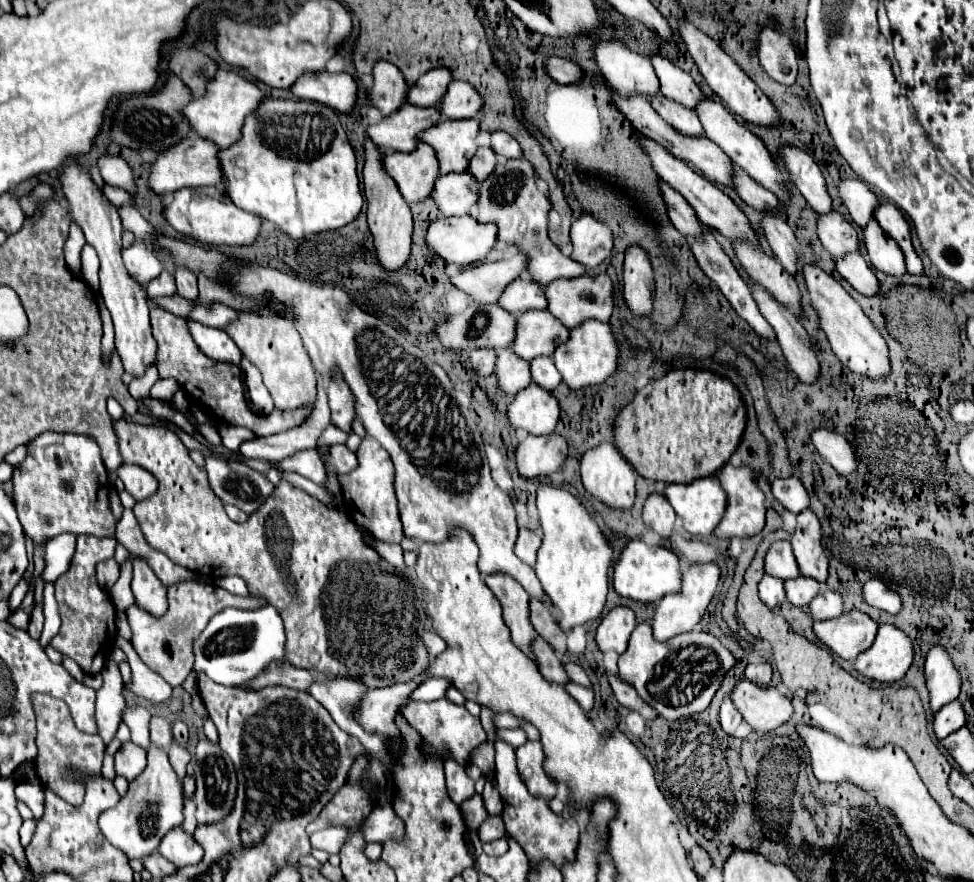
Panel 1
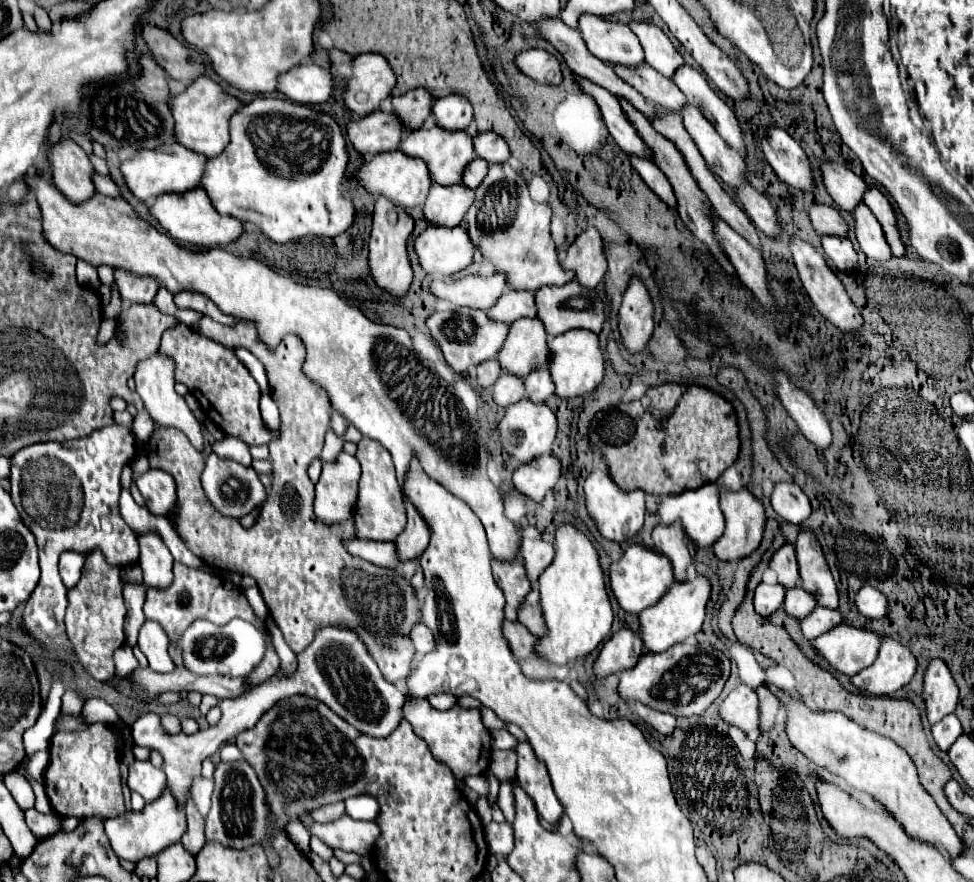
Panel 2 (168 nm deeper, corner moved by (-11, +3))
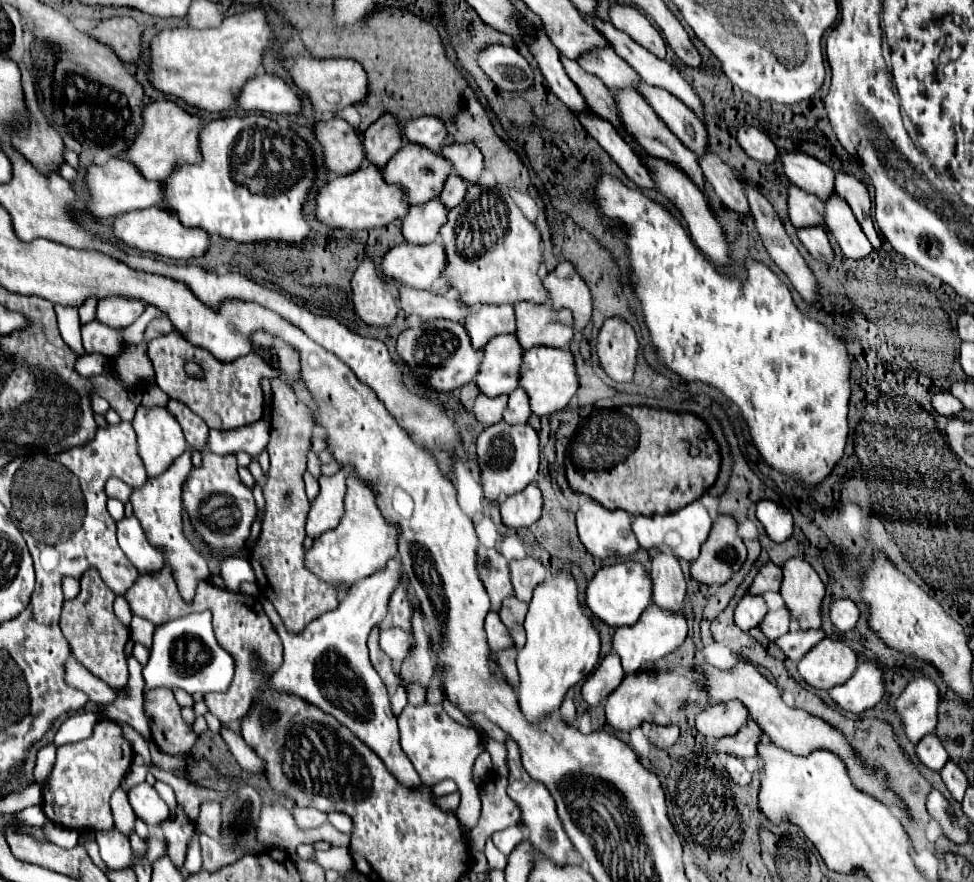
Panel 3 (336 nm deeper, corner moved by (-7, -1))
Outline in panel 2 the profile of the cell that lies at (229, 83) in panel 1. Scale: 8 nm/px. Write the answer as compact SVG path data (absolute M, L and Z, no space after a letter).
M199 77L183 93L171 97L171 111L175 117L175 137L185 147L203 153L207 157L219 155L231 141L229 137L229 119L243 107L243 101L227 93L211 77Z

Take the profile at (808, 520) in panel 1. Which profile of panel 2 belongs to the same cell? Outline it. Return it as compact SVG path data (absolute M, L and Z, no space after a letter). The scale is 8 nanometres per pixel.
M801 529L795 541L795 549L803 589L813 593L821 605L835 609L839 601L837 585L815 533L811 533L811 529Z

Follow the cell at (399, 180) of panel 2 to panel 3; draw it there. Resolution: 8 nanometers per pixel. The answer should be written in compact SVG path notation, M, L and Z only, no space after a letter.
M361 165L355 173L339 177L331 175L327 185L323 185L315 195L315 217L327 229L347 229L347 231L365 231L375 227L385 227L395 219L407 215L407 203L403 189L399 185L389 185L383 181L381 169L377 165Z

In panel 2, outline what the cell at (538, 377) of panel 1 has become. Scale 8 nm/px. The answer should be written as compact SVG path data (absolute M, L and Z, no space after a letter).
M543 367L543 369L537 369L535 373L529 373L525 377L525 389L527 389L527 397L537 403L551 397L555 393L555 383L551 381L551 371L547 367Z

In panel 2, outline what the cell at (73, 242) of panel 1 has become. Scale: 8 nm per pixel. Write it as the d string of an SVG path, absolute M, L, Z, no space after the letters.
M77 261L77 279L79 279L79 283L85 285L85 287L99 289L99 285L101 285L99 275L97 275L97 267L87 265L87 261Z

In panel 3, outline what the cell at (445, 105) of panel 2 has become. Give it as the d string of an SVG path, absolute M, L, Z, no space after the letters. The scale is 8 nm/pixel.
M421 117L405 123L401 127L401 135L409 143L423 145L425 149L433 149L433 153L439 153L443 141L447 139L447 129L437 117Z

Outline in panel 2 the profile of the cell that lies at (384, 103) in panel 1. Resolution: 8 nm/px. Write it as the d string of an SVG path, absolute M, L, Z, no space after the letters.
M363 53L357 55L353 61L353 73L347 81L347 93L345 97L345 105L347 109L351 109L353 113L365 117L367 113L373 113L379 109L381 101L391 97L391 89L395 87L395 73L391 69L391 65L387 65L387 59L379 53Z

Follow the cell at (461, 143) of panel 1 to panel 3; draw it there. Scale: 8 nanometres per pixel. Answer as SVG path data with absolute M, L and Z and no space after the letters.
M403 143L403 147L391 157L391 161L383 169L383 179L391 185L401 185L407 197L407 205L421 205L431 199L439 197L439 191L443 189L443 181L451 173L451 163L437 153L423 149L413 143Z

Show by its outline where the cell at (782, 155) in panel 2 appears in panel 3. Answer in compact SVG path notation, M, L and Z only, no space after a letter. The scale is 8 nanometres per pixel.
M739 125L737 127L737 143L755 161L761 161L761 163L769 165L771 161L777 159L775 143L763 131L759 131L755 127Z

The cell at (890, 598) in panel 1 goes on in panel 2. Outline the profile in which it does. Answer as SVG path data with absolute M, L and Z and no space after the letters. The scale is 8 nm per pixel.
M871 585L861 587L861 591L855 597L855 605L869 619L881 619L881 617L889 615L889 599L887 599L887 595L883 591L871 587Z

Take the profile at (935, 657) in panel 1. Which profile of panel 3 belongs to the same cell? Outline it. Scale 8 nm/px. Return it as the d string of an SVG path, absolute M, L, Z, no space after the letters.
M929 677L913 679L895 701L893 709L903 723L905 737L917 745L937 725L939 689Z

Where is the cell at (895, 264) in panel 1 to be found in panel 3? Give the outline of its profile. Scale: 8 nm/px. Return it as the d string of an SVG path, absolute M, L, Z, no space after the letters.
M835 193L829 197L829 201L825 201L825 227L835 237L845 257L863 259L873 251L851 207Z

